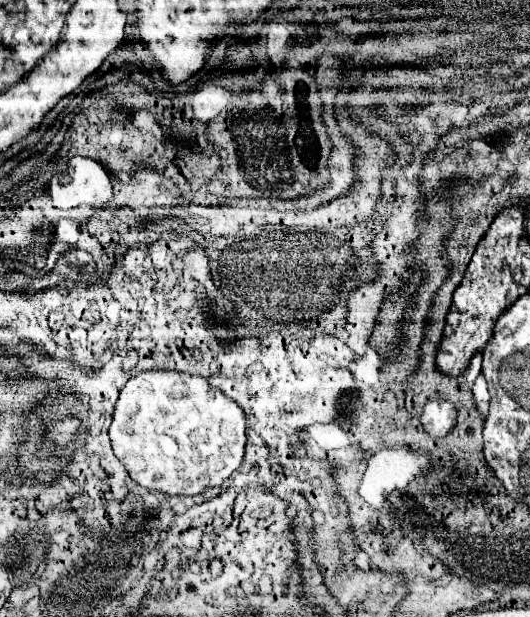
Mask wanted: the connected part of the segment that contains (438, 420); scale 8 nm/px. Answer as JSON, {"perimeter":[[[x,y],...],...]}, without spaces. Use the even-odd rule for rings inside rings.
{"perimeter":[[[445,400],[428,401],[422,413],[424,431],[434,439],[442,439],[457,424],[457,416],[457,410],[452,403]]]}

